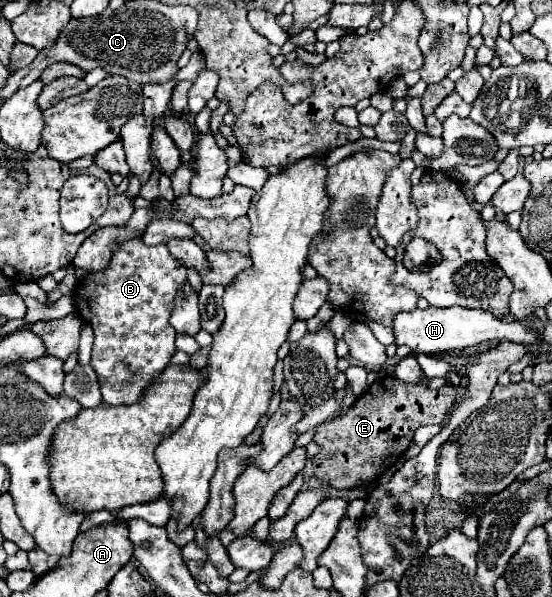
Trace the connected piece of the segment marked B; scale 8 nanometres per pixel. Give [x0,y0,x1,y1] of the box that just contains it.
[75,239,187,405]

